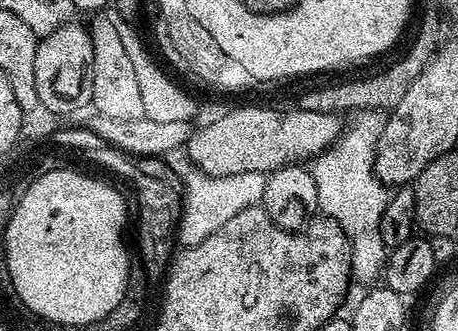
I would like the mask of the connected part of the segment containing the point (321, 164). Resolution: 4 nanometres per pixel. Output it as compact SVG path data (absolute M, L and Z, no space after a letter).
M365 111L354 117L357 118L344 126L343 132L329 148L312 158L311 172L320 212L339 223L351 243L352 280L369 287L376 282L373 281L376 277L378 280L382 276L387 256L381 238L381 216L387 200L387 189L373 173L373 160L377 154L383 121L373 111Z

